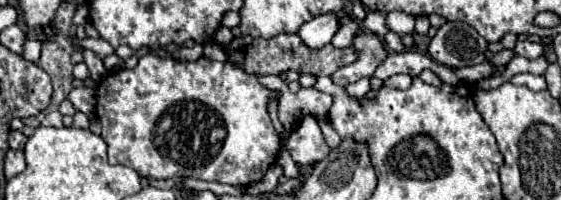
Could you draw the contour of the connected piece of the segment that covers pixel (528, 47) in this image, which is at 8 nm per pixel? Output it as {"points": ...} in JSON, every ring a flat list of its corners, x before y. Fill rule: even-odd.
{"points":[[519,40,517,46,515,46,515,54,525,56,529,60,535,60,535,58,539,58,543,54,543,46,535,44,535,42,529,42,529,40]]}

